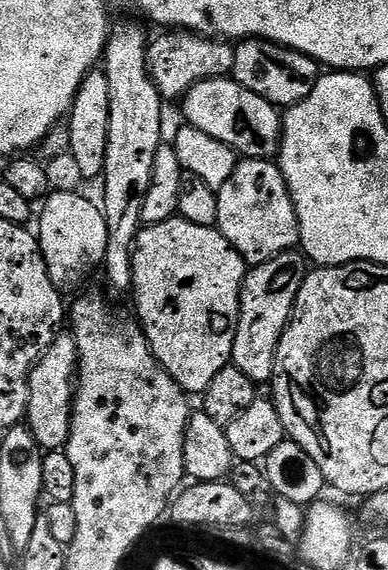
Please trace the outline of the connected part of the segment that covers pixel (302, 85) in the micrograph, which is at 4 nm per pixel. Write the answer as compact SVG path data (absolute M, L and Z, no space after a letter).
M250 38L240 41L235 47L235 66L232 79L251 90L251 94L259 94L267 102L275 106L292 106L298 104L317 84L323 75L322 65L312 60L307 54L284 48L282 44L273 44L270 40Z

